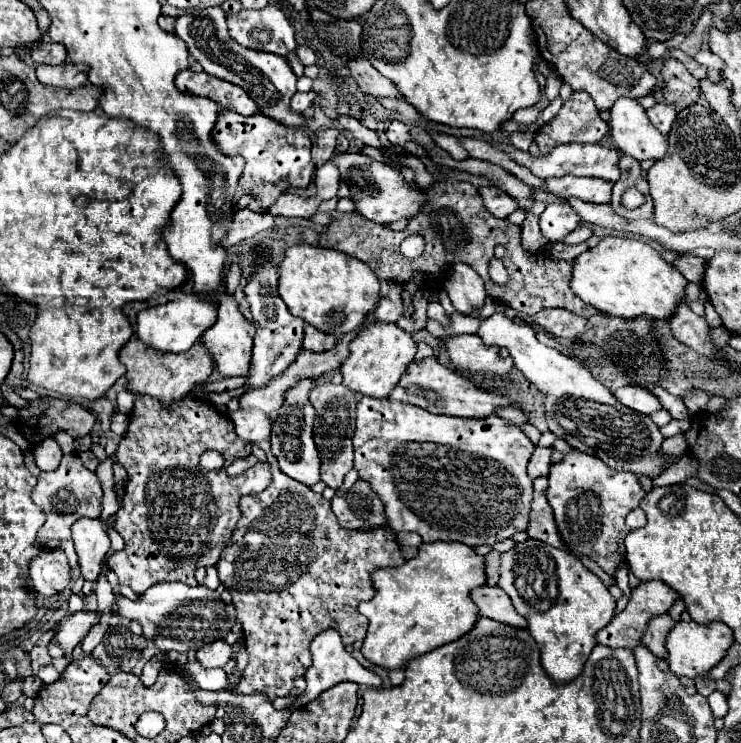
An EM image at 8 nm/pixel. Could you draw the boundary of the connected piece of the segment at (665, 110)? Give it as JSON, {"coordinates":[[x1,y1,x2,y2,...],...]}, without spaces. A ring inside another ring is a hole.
{"coordinates":[[655,104,655,106,651,106,651,108,647,110,647,116,649,116,651,124,653,124,659,132,669,134,671,124,673,124,675,118,677,118,677,110,675,110,675,106,671,106,671,104]]}

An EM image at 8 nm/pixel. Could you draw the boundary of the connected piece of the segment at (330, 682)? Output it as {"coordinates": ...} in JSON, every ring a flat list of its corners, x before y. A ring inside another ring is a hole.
{"coordinates":[[327,630,323,634,319,634,315,638,315,642,311,642,311,654,313,654,313,664,311,668,307,670,305,674,305,682,307,682,307,690,303,696,295,698,295,702,289,706,289,710,295,710,295,708,301,708,301,706,307,706,311,700,315,700,323,690,329,690,331,686,339,684,339,682,355,682,355,684,365,684,365,686,381,686,383,684,383,678,379,674,375,674,373,670,361,666,343,646,337,630]]}

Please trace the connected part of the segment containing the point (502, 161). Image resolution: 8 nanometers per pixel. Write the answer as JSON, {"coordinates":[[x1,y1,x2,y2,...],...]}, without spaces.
{"coordinates":[[460,137,458,138,459,142,469,150,471,156,479,158,479,160,487,160,487,162,493,162,493,164,499,164,501,168,505,168,507,172,511,172,513,176,517,176,519,180,523,180,529,188,541,188,543,180,537,178,535,174,531,174,531,170,527,170,525,166,519,166,517,162,513,162,507,152,503,150,497,150,493,148,491,144,483,142,483,140,475,140,475,138]]}

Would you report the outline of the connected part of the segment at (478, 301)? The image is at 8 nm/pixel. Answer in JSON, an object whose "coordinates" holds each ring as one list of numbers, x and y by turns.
{"coordinates":[[451,266,445,292,449,294,453,306,463,316,471,316,475,310,481,310,485,304,485,290,483,280,469,268,469,266]]}

